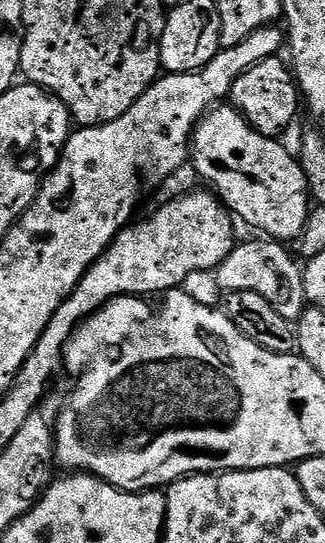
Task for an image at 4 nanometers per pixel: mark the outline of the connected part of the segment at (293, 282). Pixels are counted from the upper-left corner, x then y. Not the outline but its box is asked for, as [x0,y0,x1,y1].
[213,240,309,323]

